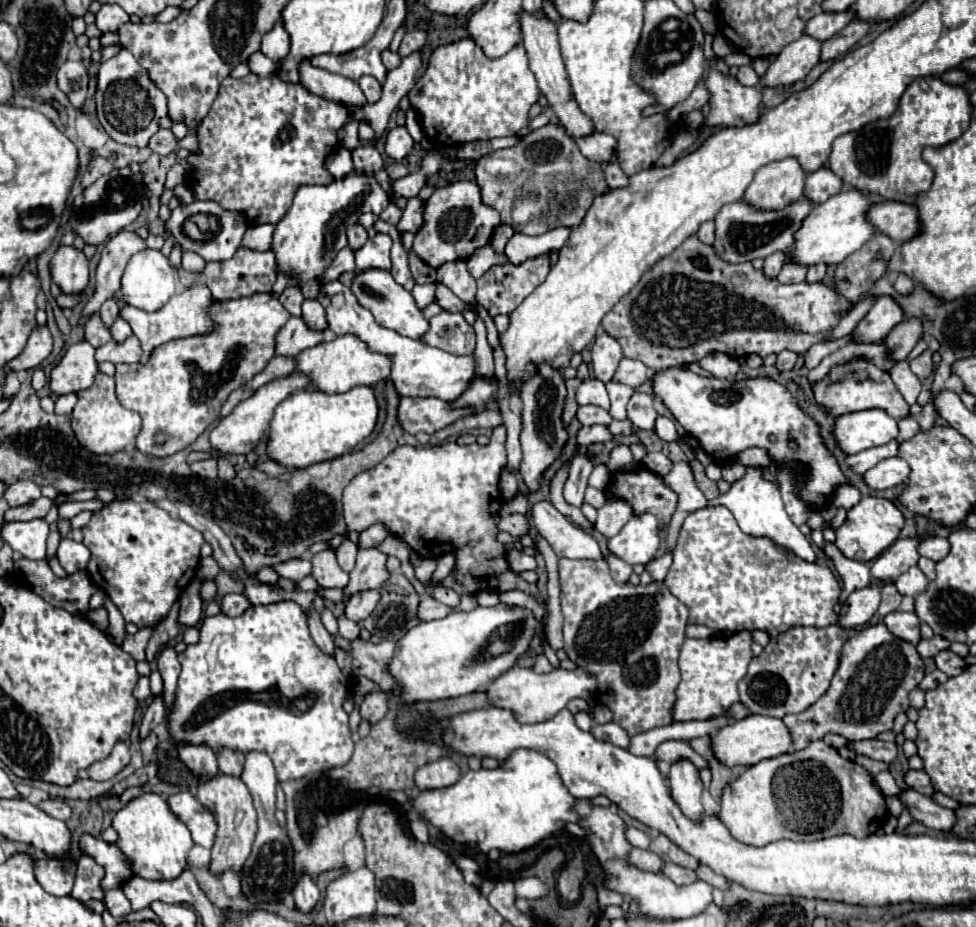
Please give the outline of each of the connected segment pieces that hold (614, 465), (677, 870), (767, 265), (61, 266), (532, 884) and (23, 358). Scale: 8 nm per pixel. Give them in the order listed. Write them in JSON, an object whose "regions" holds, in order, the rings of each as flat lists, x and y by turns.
{"regions":[[[618,446,618,448,612,450,608,468,612,472,632,472,632,470,636,470,636,462,638,460,632,456,632,452,630,452,628,446]],[[664,864,660,874,670,878,674,884,690,884,690,882,696,880,692,870,686,870,686,868,680,868,680,866,674,866,674,864]],[[774,252,774,254,770,254,770,256,766,258,766,262,764,262,764,274,770,276,770,278,778,276,778,272,780,272,780,268,782,268,784,262,786,262,786,254,784,254,784,252]],[[60,246,50,262,52,280,64,294,82,292,88,286,88,258,74,246]],[[536,876,516,880,516,896,518,898,538,900,538,898,544,898,546,894,548,894,548,886,540,878,536,878]],[[36,326,32,330,22,354,16,356,14,360,10,360,8,366,12,370,36,368,38,364,42,364,50,356,50,352,52,352,52,334,50,334,48,326]]]}

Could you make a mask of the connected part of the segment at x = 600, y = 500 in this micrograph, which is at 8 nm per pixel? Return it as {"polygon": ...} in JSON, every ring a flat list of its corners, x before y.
{"polygon":[[586,490,586,496,584,496,584,502,594,506,594,508,602,508,602,504,606,502,606,496,602,490]]}

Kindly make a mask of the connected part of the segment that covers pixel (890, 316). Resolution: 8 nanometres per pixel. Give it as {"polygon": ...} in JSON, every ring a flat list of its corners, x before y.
{"polygon":[[880,296,872,310,858,322,854,328,858,342,878,342,882,340,896,324,904,320,902,306,892,296]]}

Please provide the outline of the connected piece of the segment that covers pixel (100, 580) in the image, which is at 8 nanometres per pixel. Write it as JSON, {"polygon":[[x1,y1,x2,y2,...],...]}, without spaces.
{"polygon":[[112,500,102,510,92,514,90,522,82,528,82,534,84,544,92,554,88,564,92,582,110,596,110,600,122,612,124,620,134,622,138,628,156,628,158,622,166,618,182,590,192,582,200,564,200,548,204,544,204,538,196,528,184,520,174,520,166,510,150,500]]}

